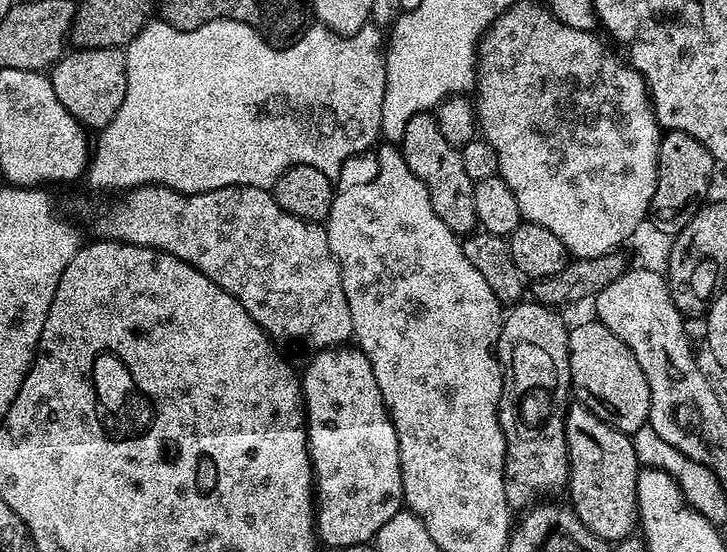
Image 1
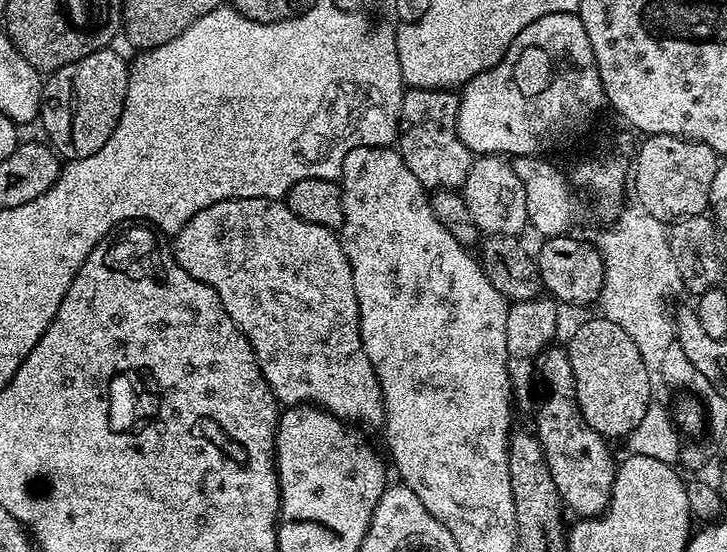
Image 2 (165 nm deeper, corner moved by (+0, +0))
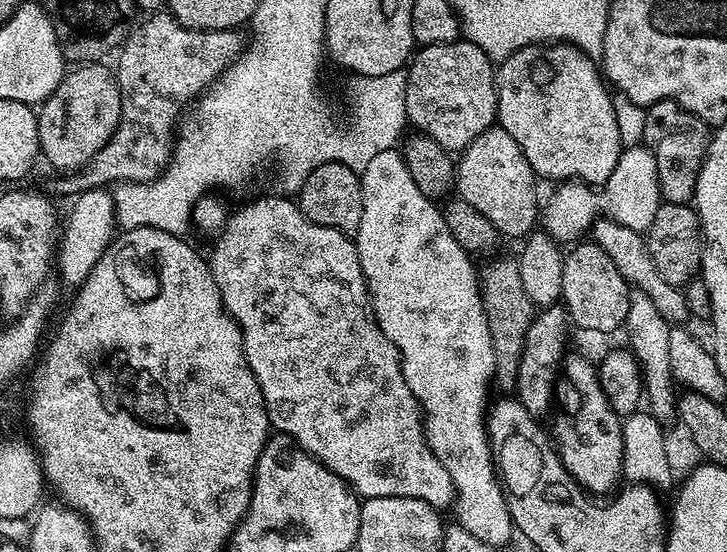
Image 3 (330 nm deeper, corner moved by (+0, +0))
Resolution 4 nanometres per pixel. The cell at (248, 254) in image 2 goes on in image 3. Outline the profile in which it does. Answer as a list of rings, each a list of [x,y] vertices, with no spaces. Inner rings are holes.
[[[287,195],[260,196],[244,205],[238,212],[233,211],[228,223],[215,237],[216,245],[212,248],[212,256],[208,260],[208,269],[212,272],[214,282],[222,294],[224,309],[232,315],[236,325],[240,327],[246,362],[250,362],[250,370],[254,370],[254,378],[258,378],[258,386],[262,390],[264,405],[268,411],[269,425],[279,435],[288,436],[301,452],[313,456],[319,464],[324,464],[334,474],[338,474],[355,491],[356,495],[370,498],[418,498],[431,508],[444,510],[454,500],[452,479],[446,474],[446,466],[438,462],[434,450],[430,450],[428,439],[424,437],[424,417],[420,404],[414,398],[410,386],[406,386],[406,378],[402,374],[400,352],[382,334],[376,324],[376,316],[372,312],[372,300],[368,296],[366,278],[362,274],[362,266],[358,262],[358,250],[355,243],[345,233],[318,226],[304,217],[299,203],[292,204]]]

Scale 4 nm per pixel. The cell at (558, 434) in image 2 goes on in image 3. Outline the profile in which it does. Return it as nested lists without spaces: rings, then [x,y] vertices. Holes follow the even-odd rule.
[[[557,302],[541,307],[530,322],[530,330],[526,330],[526,344],[522,346],[522,363],[518,366],[518,382],[515,399],[520,405],[537,418],[544,418],[548,407],[554,404],[554,385],[562,372],[566,355],[564,347],[568,344],[568,310],[563,303]]]

